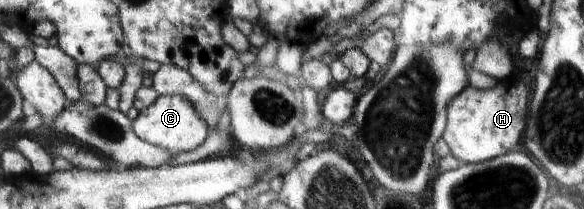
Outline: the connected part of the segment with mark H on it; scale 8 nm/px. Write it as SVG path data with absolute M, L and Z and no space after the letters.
M503 80L485 90L469 85L449 101L442 139L448 144L450 153L467 164L488 161L517 150L526 127L528 102L529 87L521 80L517 80L517 84Z

